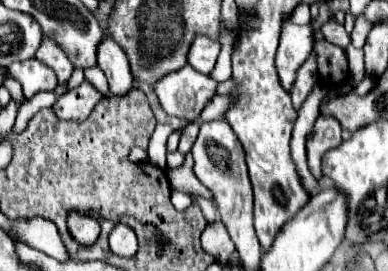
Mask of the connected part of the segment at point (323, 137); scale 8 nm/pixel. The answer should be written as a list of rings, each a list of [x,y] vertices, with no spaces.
[[[325,116],[315,122],[311,136],[307,138],[307,164],[315,180],[323,178],[323,156],[327,150],[341,146],[341,124],[333,116]]]

